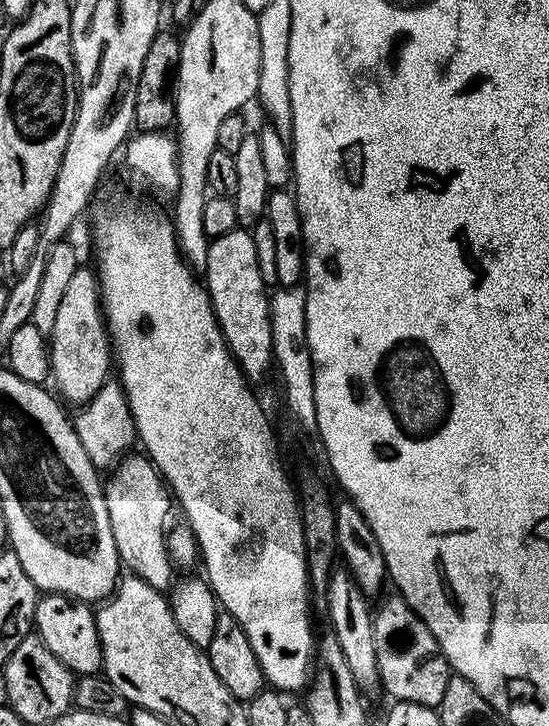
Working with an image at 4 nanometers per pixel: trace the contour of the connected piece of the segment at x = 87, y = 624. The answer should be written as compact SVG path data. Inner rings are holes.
M41 595L36 602L34 632L35 635L42 638L42 642L46 642L50 654L54 654L54 658L58 658L63 662L72 673L96 674L101 671L104 655L102 654L102 646L100 645L98 630L96 629L96 613L85 601L73 600L71 596Z

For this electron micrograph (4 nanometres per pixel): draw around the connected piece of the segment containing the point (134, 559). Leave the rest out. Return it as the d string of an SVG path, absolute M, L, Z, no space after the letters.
M128 454L123 457L111 469L110 475L104 484L104 497L106 498L106 510L110 514L110 530L114 530L114 546L120 555L120 563L131 575L142 578L150 586L164 590L173 583L174 565L168 559L168 542L166 529L168 521L168 500L170 504L170 489L155 464L148 459L147 455L132 456Z

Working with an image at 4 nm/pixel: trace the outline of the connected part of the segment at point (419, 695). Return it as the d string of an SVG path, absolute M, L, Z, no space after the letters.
M392 594L389 600L381 602L380 609L375 609L372 633L374 654L378 654L379 687L385 688L393 701L418 702L418 706L439 709L450 669L424 619L399 594Z

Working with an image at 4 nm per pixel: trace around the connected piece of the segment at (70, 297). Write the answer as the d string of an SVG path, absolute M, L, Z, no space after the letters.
M84 266L77 267L66 285L66 294L58 298L58 314L52 316L50 327L48 366L51 383L56 383L55 391L69 405L83 406L109 379L108 368L110 372L110 337L100 302L98 276L93 269L91 272Z

